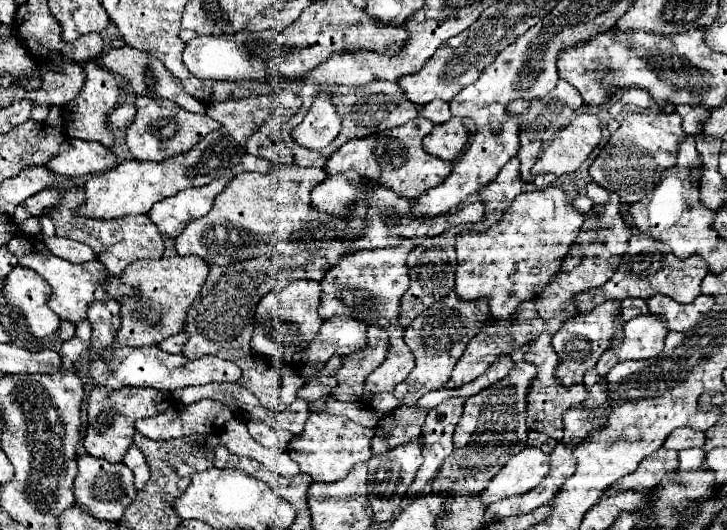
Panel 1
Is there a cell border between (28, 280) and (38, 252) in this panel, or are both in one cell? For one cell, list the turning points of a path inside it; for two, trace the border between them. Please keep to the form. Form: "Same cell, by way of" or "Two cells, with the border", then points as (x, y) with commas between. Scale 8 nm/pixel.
Two cells, with the border (18, 266), (33, 269), (45, 279), (45, 282), (48, 282), (50, 288), (49, 299), (47, 300), (48, 307), (54, 313), (57, 313), (61, 320)

